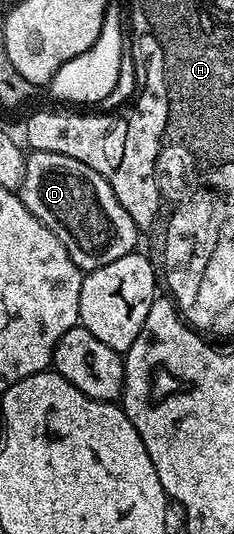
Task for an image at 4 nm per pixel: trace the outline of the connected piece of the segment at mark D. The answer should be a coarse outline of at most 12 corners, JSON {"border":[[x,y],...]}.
{"border":[[29,150],[18,194],[81,272],[137,250],[106,177]]}

